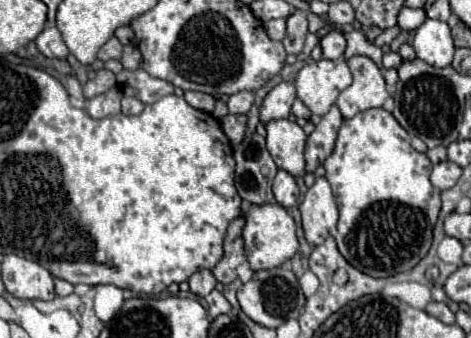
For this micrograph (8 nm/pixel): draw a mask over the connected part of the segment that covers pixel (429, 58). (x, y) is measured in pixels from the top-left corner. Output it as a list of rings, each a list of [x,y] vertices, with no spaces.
[[[424,20],[424,24],[416,30],[412,42],[416,56],[430,66],[446,68],[454,58],[454,42],[450,36],[450,28],[442,20]]]

